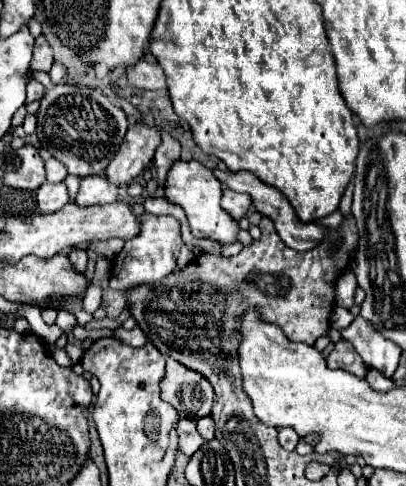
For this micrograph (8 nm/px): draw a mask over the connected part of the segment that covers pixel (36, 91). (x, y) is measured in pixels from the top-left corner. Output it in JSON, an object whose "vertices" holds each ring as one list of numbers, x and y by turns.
{"vertices":[[31,79,31,81,29,81,29,85,27,85,27,103,39,101,39,99,43,97,43,93,45,93,45,87,43,87,39,81]]}

